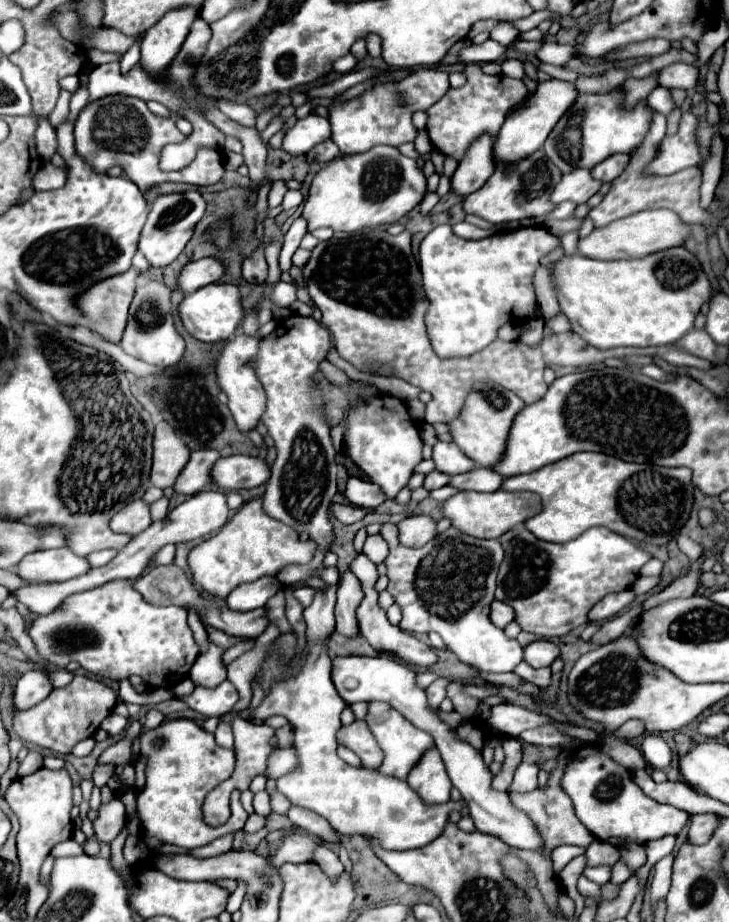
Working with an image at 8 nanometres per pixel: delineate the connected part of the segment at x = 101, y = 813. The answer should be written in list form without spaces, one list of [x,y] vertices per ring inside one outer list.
[[[113,796],[109,802],[101,804],[97,810],[97,818],[93,820],[93,830],[99,842],[113,842],[123,830],[126,820],[123,802]]]

